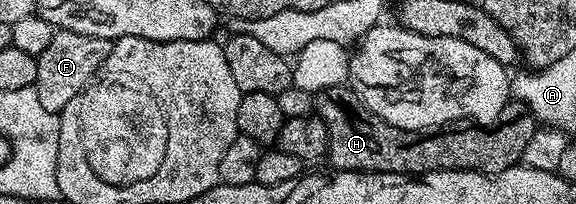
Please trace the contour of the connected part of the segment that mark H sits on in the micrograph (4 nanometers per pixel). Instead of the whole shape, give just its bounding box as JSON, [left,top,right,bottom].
[314,84,538,175]

